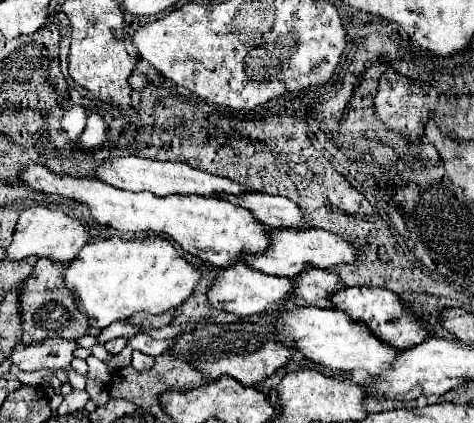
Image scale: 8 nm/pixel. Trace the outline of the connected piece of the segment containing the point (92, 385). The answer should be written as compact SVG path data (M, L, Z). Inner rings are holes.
M88 380L88 384L86 384L86 392L90 394L90 400L96 402L96 406L102 406L102 404L106 404L106 402L110 400L108 389L102 384L102 382Z

